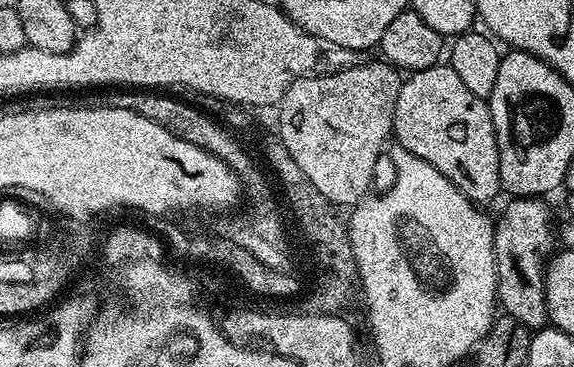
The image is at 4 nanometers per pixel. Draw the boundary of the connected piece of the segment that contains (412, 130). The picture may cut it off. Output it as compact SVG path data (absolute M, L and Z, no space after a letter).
M438 63L418 73L408 74L402 80L399 99L395 103L392 136L396 144L411 151L411 155L419 155L419 159L431 163L435 171L439 171L447 180L455 183L455 187L459 187L459 191L463 191L467 199L486 203L485 201L491 200L496 193L502 192L499 147L488 100L473 94L447 63Z

